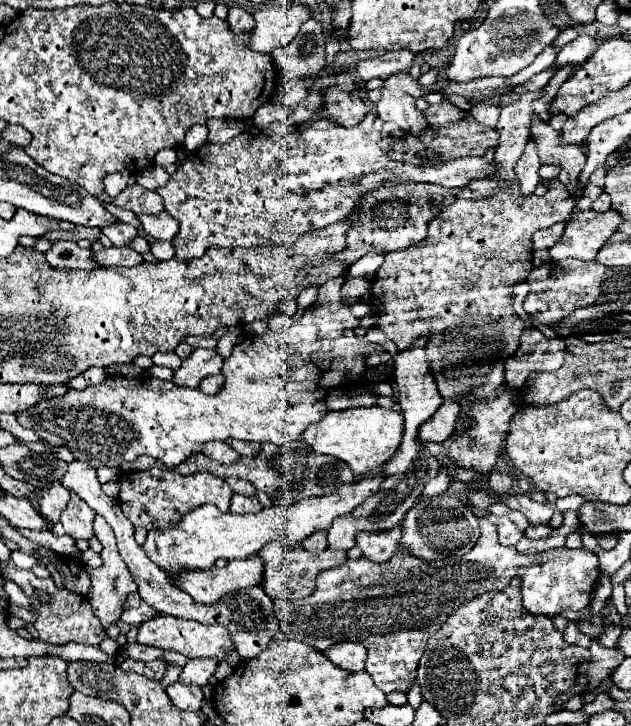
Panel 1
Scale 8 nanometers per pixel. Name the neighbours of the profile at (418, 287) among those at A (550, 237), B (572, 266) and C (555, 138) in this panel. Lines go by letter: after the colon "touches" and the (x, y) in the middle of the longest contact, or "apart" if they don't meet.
A: touches (540, 229)
B: touches (529, 273)
C: touches (566, 187)

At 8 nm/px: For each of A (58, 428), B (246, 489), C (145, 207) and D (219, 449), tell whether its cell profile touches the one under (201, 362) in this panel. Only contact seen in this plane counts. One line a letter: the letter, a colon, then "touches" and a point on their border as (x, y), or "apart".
A: touches (183, 386)
B: apart
C: apart
D: apart

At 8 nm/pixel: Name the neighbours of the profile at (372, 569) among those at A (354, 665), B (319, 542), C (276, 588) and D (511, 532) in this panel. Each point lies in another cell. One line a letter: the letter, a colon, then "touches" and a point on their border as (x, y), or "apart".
A: touches (357, 643)
B: apart
C: touches (315, 585)
D: touches (500, 541)

